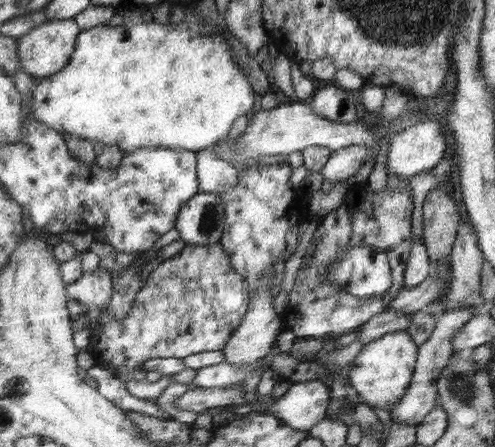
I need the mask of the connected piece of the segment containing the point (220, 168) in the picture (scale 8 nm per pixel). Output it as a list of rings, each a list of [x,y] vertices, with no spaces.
[[[206,148],[197,152],[197,177],[201,193],[222,194],[237,185],[241,179],[238,169],[228,161],[217,157],[213,149]]]

